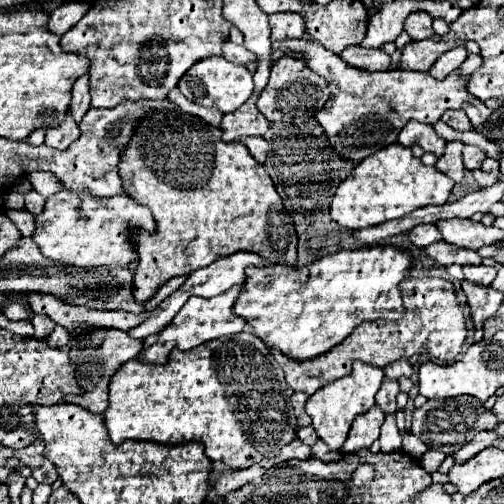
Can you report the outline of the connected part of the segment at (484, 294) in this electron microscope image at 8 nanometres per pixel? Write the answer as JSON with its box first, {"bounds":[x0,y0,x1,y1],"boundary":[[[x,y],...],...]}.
{"bounds":[461,282,503,328],"boundary":[[[463,282],[461,288],[463,288],[465,296],[467,296],[467,304],[471,308],[473,324],[475,324],[475,328],[481,328],[483,322],[497,312],[503,296],[501,296],[501,292],[497,292],[491,286],[483,288],[479,284],[467,284],[467,282]]]}

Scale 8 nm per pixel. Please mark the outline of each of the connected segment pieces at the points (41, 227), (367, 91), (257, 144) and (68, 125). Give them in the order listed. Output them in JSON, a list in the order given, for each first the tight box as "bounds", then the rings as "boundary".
[{"bounds":[33,190,155,270],"boundary":[[[61,190],[47,198],[45,210],[35,216],[33,242],[39,246],[41,254],[63,266],[73,266],[81,270],[91,268],[127,268],[135,258],[135,250],[129,242],[127,228],[147,228],[155,230],[151,210],[135,202],[125,194],[95,200],[89,192]]]},{"bounds":[279,38,497,162],"boundary":[[[309,38],[281,40],[279,46],[283,50],[289,50],[295,58],[305,60],[305,64],[315,74],[327,80],[331,96],[323,106],[323,110],[315,114],[315,118],[323,126],[327,138],[331,140],[331,146],[341,156],[353,162],[359,162],[367,154],[373,154],[379,148],[393,144],[397,140],[397,134],[409,120],[435,124],[439,116],[449,108],[465,110],[475,130],[482,133],[488,140],[497,143],[485,130],[492,120],[493,110],[487,108],[481,100],[475,100],[475,96],[467,92],[467,80],[477,68],[483,66],[483,58],[479,54],[469,54],[455,72],[451,72],[443,80],[437,80],[429,72],[423,74],[423,72],[409,72],[401,68],[387,70],[387,72],[359,70],[345,64],[337,54],[333,54],[331,50],[323,48],[319,42],[313,42]]]},{"bounds":[241,136,269,164],"boundary":[[[247,136],[247,138],[243,138],[241,142],[249,148],[251,156],[253,156],[259,164],[265,162],[267,152],[269,152],[269,142],[267,142],[265,138],[261,138],[261,136],[257,136],[257,138],[255,138],[255,136]]]},{"bounds":[45,110,79,148],"boundary":[[[71,110],[65,112],[63,124],[59,124],[57,128],[49,128],[45,132],[45,142],[55,148],[67,148],[77,138],[79,138],[79,128],[77,128],[77,122],[73,120]]]}]

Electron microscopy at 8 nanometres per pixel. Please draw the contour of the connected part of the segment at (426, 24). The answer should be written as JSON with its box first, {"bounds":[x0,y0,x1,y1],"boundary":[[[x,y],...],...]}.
{"bounds":[405,12,433,40],"boundary":[[[413,12],[411,16],[407,16],[405,20],[405,32],[413,38],[413,40],[423,40],[427,36],[433,36],[433,28],[431,28],[433,18],[427,12]]]}

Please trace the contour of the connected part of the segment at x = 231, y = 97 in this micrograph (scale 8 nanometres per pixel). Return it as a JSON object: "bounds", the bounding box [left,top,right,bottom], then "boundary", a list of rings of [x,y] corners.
{"bounds":[179,56,253,114],"boundary":[[[209,56],[195,62],[183,80],[179,80],[179,90],[183,96],[203,108],[217,108],[223,114],[237,110],[253,92],[253,78],[251,72],[243,64],[233,64],[223,56]]]}

